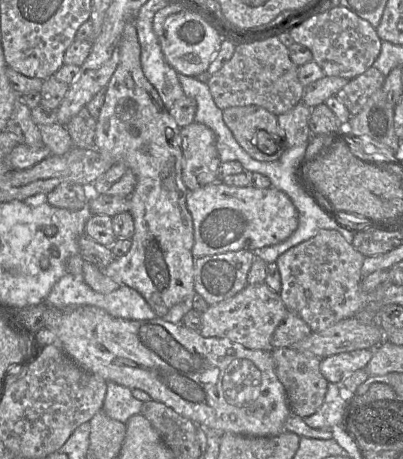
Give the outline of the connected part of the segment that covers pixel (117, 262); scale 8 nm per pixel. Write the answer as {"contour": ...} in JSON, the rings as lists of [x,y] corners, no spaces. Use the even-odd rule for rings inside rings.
{"contour":[[[129,21],[123,30],[120,42],[120,59],[106,89],[103,106],[96,120],[94,147],[129,167],[136,176],[136,186],[130,196],[130,213],[134,220],[134,234],[129,251],[115,258],[101,272],[120,285],[138,291],[157,317],[163,318],[176,304],[195,293],[194,290],[194,244],[193,220],[187,209],[188,188],[182,180],[183,154],[181,150],[181,128],[164,106],[157,90],[145,77],[141,67],[141,47],[136,25]]]}

